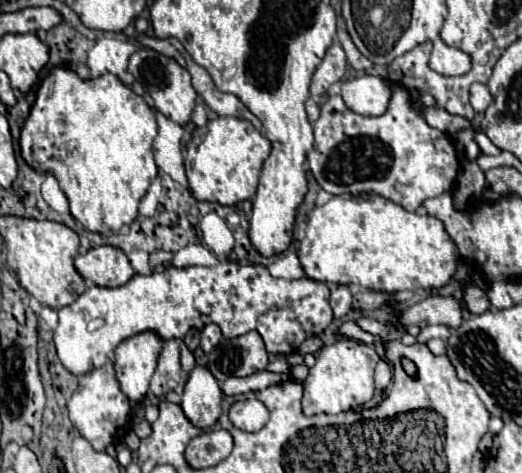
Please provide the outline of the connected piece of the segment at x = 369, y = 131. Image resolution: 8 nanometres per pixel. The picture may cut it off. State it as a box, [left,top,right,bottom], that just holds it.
[307,87,459,211]

